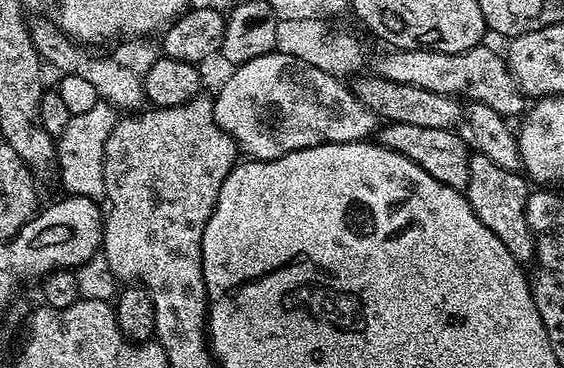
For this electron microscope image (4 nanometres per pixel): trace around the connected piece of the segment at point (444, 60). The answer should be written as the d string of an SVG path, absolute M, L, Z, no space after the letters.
M480 43L469 51L460 53L432 49L391 49L386 52L376 59L374 76L384 77L393 83L421 87L425 91L443 93L447 97L467 97L468 102L485 103L485 107L493 107L493 111L508 119L514 119L515 116L518 118L524 112L524 94L519 92L504 54L494 53L487 43Z

